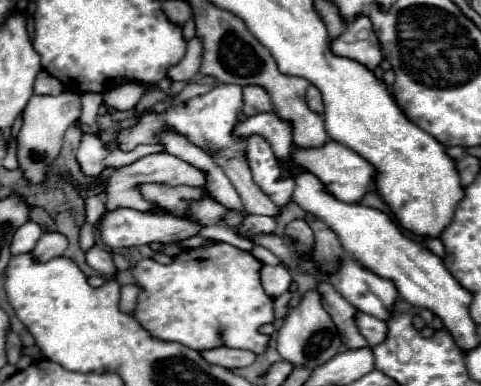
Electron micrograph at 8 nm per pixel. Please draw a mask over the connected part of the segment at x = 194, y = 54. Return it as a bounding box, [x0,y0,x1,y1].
[166,38,202,82]

